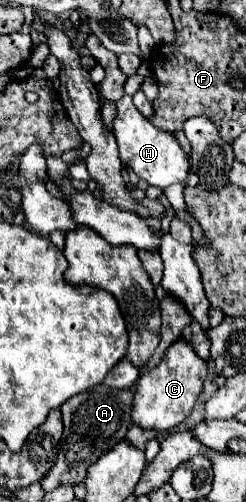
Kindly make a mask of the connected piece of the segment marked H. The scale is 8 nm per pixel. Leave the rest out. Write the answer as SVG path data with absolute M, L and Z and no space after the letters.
M123 96L117 102L117 120L115 120L115 134L117 134L117 144L119 144L119 154L121 162L129 164L135 174L143 180L147 180L151 186L167 188L177 182L185 182L191 170L189 156L183 152L181 144L171 132L155 128L149 120L141 116L141 112L135 108L131 102L131 96Z

